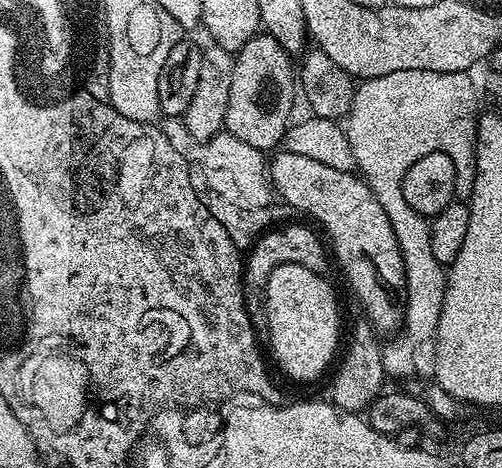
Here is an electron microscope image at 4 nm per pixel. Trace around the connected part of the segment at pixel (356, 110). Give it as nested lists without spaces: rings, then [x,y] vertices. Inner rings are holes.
[[[391,71],[391,75],[362,80],[356,86],[343,125],[354,153],[356,172],[375,199],[379,199],[379,207],[387,211],[401,252],[405,320],[395,337],[397,345],[389,345],[381,353],[381,368],[393,377],[407,376],[413,369],[413,356],[436,338],[447,280],[446,270],[431,255],[430,222],[403,199],[403,175],[423,155],[446,153],[455,163],[458,194],[472,198],[477,173],[479,108],[469,76],[468,72]]]

